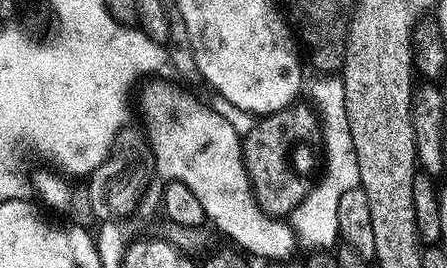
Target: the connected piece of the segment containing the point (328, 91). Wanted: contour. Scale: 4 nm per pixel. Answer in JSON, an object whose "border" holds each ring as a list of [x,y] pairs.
{"border":[[[327,73],[322,77],[315,77],[311,83],[311,99],[323,128],[323,141],[321,144],[321,174],[312,186],[311,192],[291,211],[289,222],[291,230],[300,248],[319,247],[315,249],[328,249],[336,246],[339,239],[339,226],[337,225],[337,201],[341,193],[359,186],[359,170],[357,169],[357,155],[353,149],[353,139],[349,133],[349,121],[345,113],[345,85],[342,78]]]}

